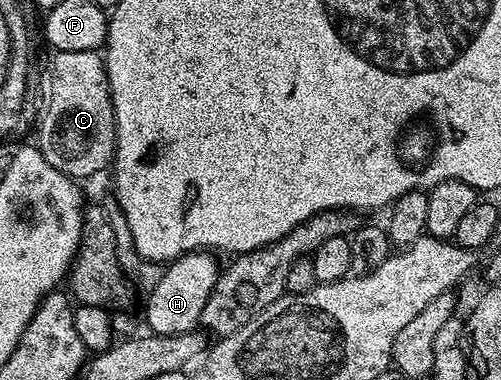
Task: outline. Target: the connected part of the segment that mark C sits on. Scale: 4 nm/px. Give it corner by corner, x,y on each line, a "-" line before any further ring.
93,49
55,53
52,58
43,73
37,147
45,163
66,177
91,177
115,160
115,116
107,62
102,52

